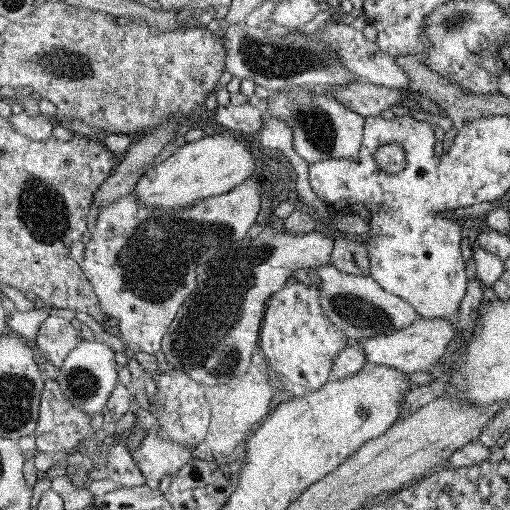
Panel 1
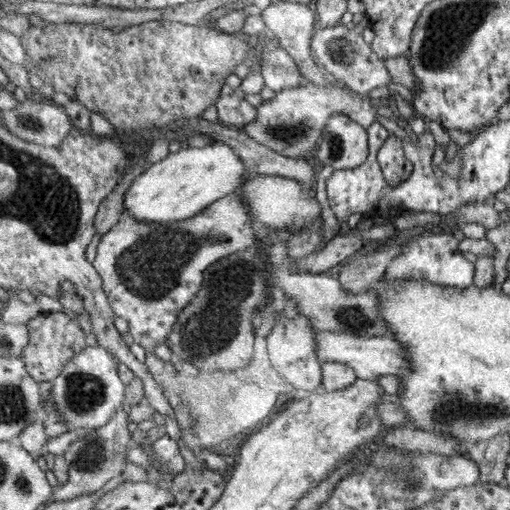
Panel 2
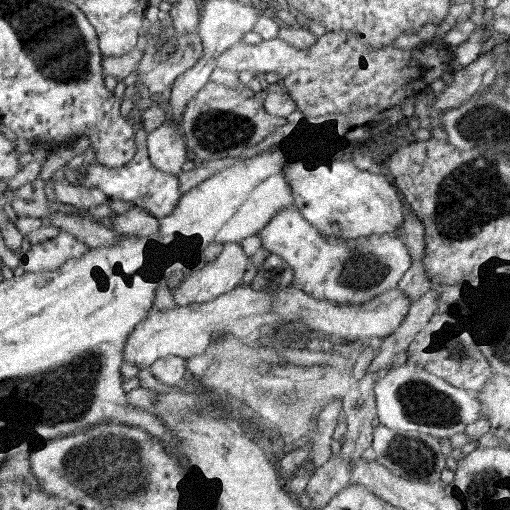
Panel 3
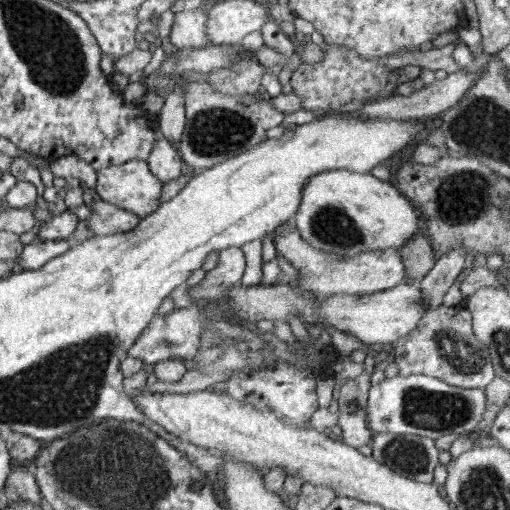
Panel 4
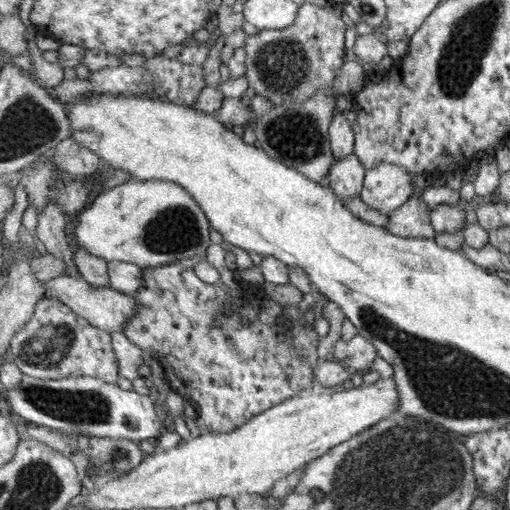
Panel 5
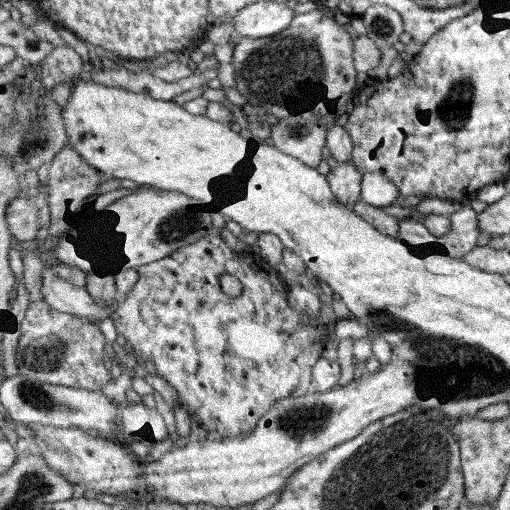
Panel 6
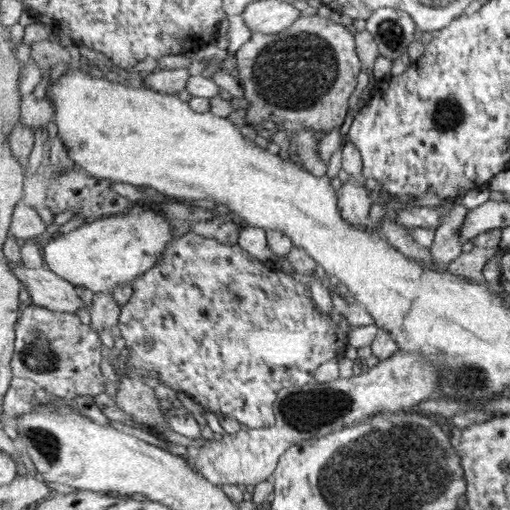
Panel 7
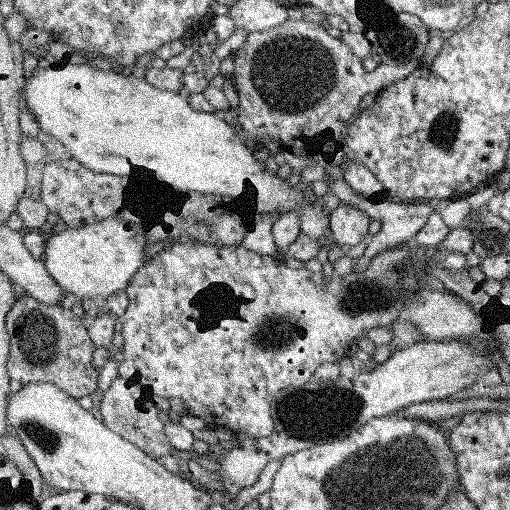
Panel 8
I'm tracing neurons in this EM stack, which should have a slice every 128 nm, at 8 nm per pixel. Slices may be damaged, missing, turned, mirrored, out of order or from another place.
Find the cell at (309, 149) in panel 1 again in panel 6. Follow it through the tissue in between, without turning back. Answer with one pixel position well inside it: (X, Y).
(346, 181)

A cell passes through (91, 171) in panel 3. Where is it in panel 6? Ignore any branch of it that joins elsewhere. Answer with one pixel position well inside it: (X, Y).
(378, 189)

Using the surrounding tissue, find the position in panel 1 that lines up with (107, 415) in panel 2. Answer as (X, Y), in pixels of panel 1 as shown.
(108, 416)

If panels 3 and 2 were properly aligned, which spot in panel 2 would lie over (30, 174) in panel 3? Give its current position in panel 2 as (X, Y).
(472, 179)

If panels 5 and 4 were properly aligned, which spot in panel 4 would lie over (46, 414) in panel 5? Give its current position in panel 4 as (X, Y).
(468, 421)

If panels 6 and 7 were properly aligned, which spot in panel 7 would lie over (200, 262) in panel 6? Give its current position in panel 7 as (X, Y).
(197, 269)

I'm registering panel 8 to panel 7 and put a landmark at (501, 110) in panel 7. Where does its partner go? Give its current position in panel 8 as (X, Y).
(503, 108)

